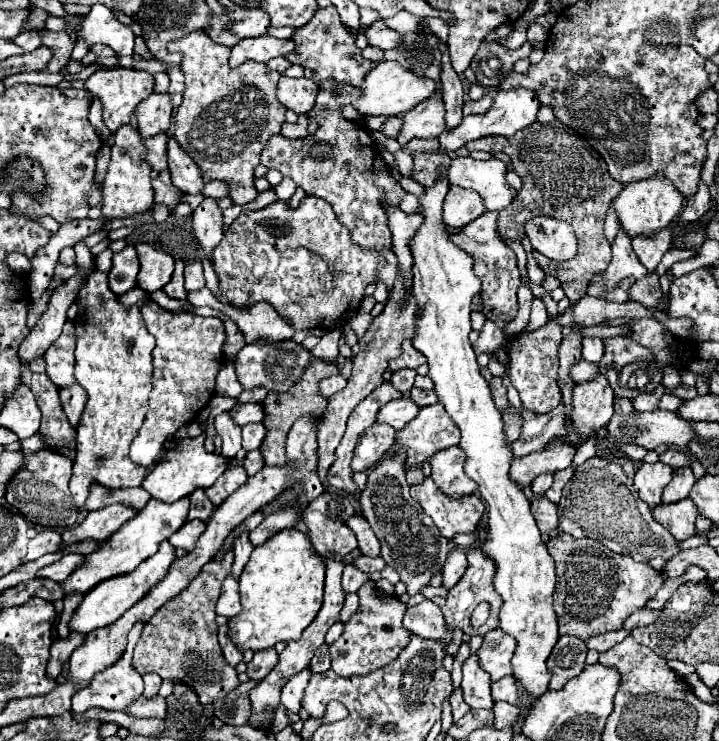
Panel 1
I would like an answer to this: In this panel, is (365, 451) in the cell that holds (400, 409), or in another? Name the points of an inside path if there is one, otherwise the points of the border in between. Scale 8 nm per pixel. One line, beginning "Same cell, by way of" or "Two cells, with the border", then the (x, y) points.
Two cells, with the border (376, 422), (384, 425), (389, 425), (390, 427), (393, 427), (397, 432)

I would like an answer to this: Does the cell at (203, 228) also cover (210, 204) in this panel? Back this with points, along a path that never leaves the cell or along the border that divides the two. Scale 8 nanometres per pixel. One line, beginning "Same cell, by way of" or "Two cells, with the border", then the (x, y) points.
Same cell, by way of (205, 216)

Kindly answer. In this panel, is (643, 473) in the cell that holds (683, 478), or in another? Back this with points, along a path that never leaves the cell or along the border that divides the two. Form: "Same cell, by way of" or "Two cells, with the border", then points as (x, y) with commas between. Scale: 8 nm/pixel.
Two cells, with the border (661, 502), (663, 490), (666, 488), (666, 485), (668, 485), (668, 483), (670, 483), (670, 481), (672, 480), (673, 472), (675, 470)

